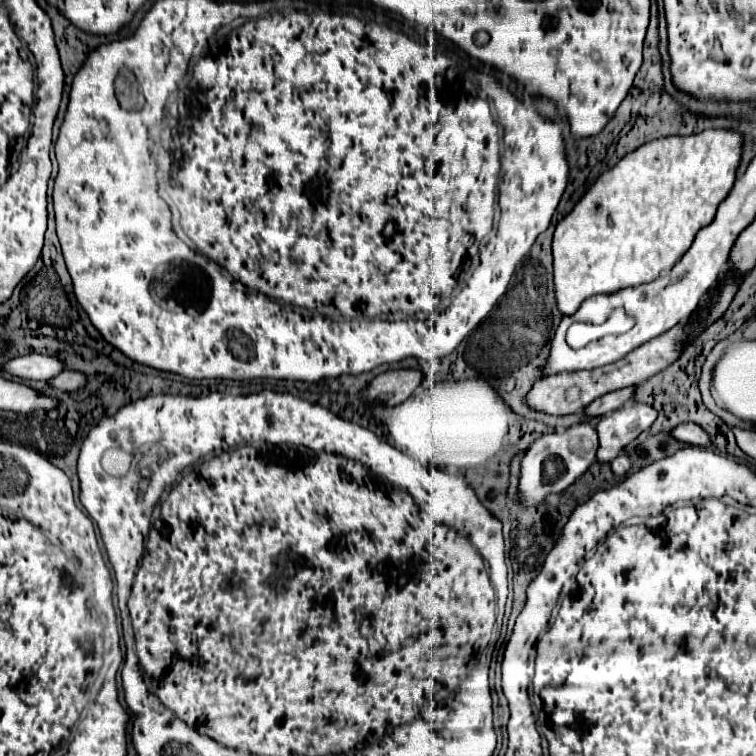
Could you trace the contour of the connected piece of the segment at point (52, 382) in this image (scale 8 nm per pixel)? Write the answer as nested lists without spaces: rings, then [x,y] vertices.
[[[62,371],[56,377],[48,379],[48,385],[52,389],[60,389],[60,391],[76,391],[84,385],[84,377],[82,377],[82,373],[76,373],[76,371]]]

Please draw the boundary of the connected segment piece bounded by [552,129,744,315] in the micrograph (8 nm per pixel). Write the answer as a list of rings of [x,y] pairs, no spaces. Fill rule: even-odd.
[[[706,129],[688,137],[662,137],[644,143],[620,159],[586,191],[554,231],[554,297],[562,315],[574,315],[594,295],[612,295],[654,281],[692,245],[696,233],[714,221],[718,205],[730,193],[742,161],[744,135],[728,129]]]

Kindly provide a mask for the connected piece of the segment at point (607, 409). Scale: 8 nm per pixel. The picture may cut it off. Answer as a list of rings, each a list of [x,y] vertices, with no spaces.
[[[622,389],[616,393],[608,393],[604,397],[598,397],[596,401],[592,401],[592,405],[588,405],[584,409],[586,417],[600,417],[600,415],[608,415],[616,409],[620,409],[624,403],[628,403],[632,399],[634,389]]]

